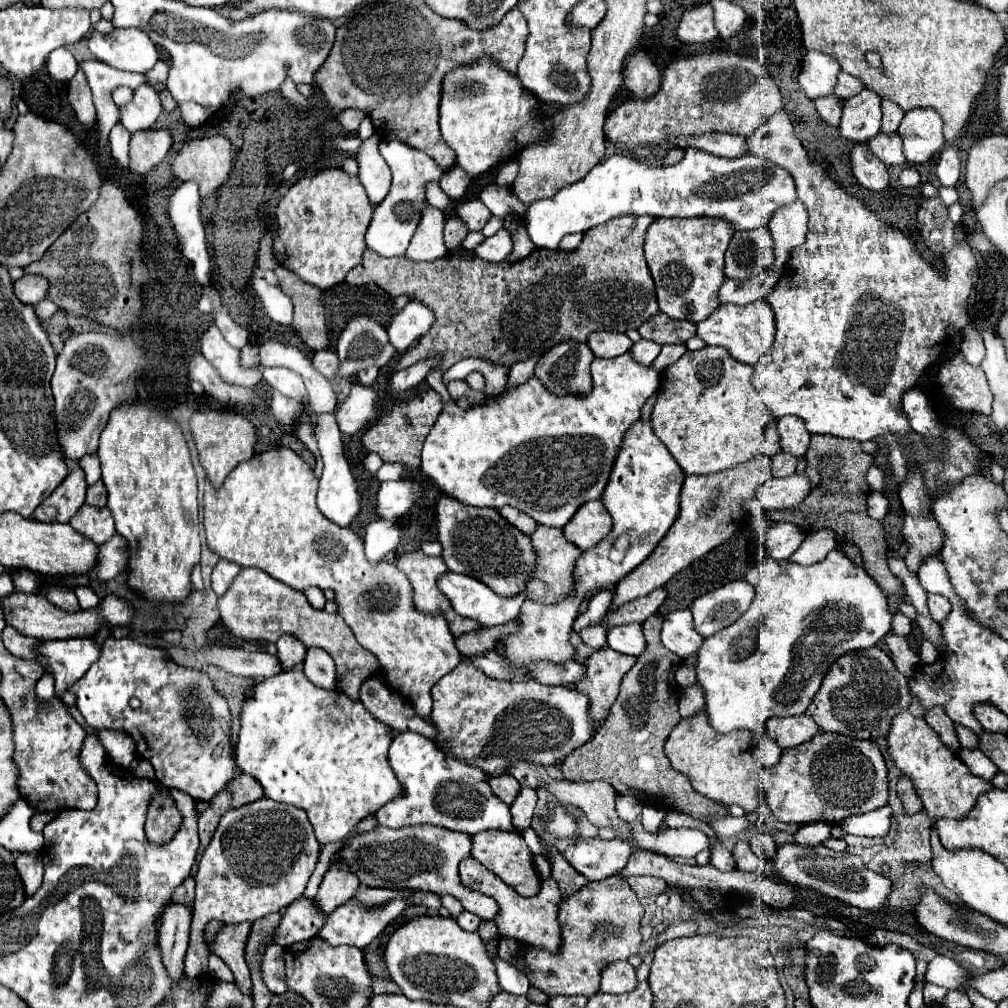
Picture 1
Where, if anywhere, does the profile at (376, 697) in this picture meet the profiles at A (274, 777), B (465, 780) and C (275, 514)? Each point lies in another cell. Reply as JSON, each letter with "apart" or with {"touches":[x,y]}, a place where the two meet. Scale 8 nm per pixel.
{"A":{"touches":[372,715]},"B":{"touches":[418,733]},"C":{"touches":[405,698]}}

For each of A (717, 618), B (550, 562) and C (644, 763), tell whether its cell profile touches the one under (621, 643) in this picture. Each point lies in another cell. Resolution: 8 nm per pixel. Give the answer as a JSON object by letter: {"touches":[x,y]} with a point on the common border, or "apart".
{"A":"apart","B":"apart","C":{"touches":[644,641]}}

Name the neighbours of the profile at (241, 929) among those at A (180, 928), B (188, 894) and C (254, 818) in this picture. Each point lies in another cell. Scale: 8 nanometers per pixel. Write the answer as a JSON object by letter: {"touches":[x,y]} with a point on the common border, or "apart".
{"A":"apart","B":"apart","C":{"touches":[238,923]}}

